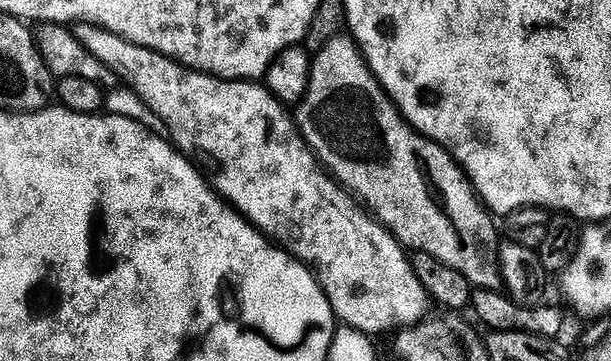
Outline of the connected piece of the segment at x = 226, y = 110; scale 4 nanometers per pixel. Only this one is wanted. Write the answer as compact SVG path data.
M89 23L78 25L75 37L85 53L95 56L110 75L118 74L122 78L120 81L137 94L152 117L165 125L168 141L182 154L196 159L206 171L217 173L217 193L242 218L252 222L266 238L280 244L313 271L313 277L321 285L334 315L340 321L342 318L348 329L358 334L378 336L388 330L400 332L426 321L428 314L425 313L431 307L431 299L415 276L406 247L326 173L313 151L305 145L290 111L288 114L281 107L284 105L266 87L265 91L253 80L226 80L189 70L159 52L136 46Z

